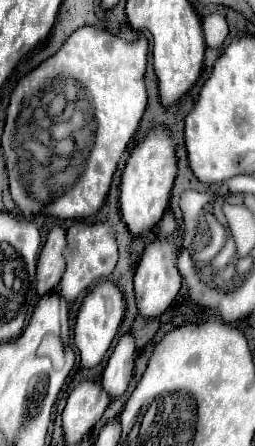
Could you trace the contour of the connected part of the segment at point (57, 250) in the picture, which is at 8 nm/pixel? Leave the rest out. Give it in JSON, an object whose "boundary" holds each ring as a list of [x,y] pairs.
{"boundary":[[[55,225],[47,235],[47,241],[43,245],[43,251],[37,263],[37,293],[39,295],[49,293],[61,281],[61,275],[65,269],[63,251],[65,251],[65,229]]]}

